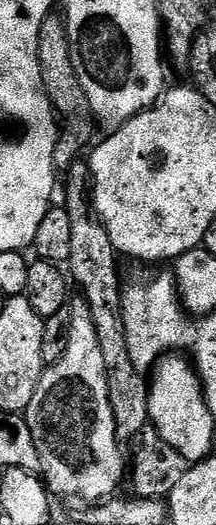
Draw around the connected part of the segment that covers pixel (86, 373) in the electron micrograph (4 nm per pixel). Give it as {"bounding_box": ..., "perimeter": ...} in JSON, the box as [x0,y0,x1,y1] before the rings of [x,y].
{"bounding_box":[26,296,126,504],"perimeter":[[[80,296],[73,297],[70,305],[70,344],[66,356],[45,369],[26,417],[39,455],[38,470],[49,495],[99,504],[113,497],[119,491],[116,489],[120,481],[123,478],[125,481],[126,454],[116,439],[106,360],[102,360],[102,347],[98,344],[98,332],[94,332],[90,308]]]}

